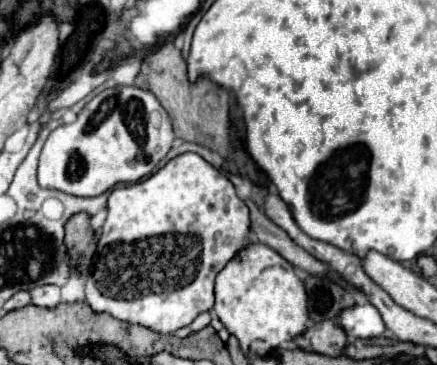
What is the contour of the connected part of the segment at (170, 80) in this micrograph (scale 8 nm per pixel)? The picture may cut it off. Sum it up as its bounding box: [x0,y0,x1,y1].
[134,43,230,157]

